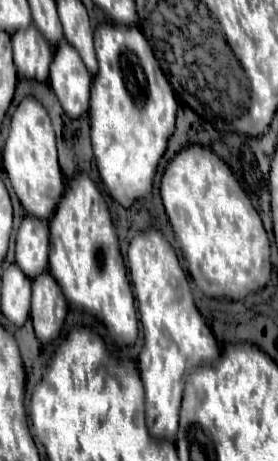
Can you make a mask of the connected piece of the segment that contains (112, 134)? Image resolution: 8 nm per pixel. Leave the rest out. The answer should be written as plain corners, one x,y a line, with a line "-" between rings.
99,24
95,30
95,52
99,60
99,72
93,78
91,110
89,110
93,156
95,156
101,180
109,190
109,194
123,208
129,208
133,202
151,196
157,164
163,158
167,150
167,142
175,130
177,102
167,78
163,76
157,64
157,58
153,56
151,46
135,26

